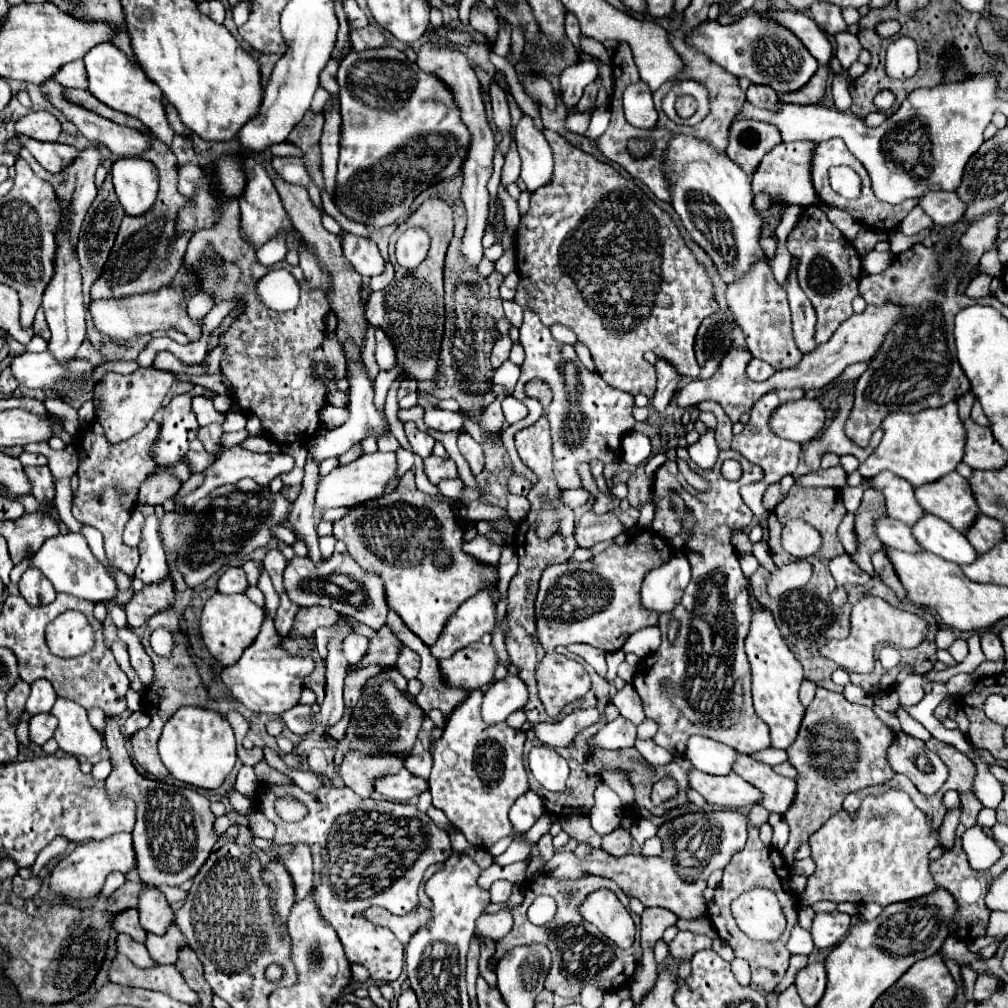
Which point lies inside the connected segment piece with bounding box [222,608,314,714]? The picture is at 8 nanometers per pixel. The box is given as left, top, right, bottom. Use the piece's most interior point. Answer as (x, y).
(266, 679)

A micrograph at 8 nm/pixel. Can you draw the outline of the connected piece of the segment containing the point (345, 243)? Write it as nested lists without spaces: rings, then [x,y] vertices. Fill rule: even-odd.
[[[342,232],[342,250],[348,262],[362,274],[362,276],[376,276],[384,270],[384,258],[376,242],[370,238],[354,236],[350,232]]]

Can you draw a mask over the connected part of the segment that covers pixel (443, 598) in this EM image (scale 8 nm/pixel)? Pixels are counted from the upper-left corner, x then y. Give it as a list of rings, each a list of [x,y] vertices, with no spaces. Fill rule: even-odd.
[[[408,470],[402,476],[398,488],[386,496],[384,504],[410,504],[414,508],[420,508],[422,512],[414,512],[412,526],[390,526],[390,522],[386,522],[386,516],[382,518],[382,514],[376,514],[380,510],[364,510],[358,514],[348,512],[344,518],[334,522],[332,534],[336,536],[336,540],[342,540],[348,546],[348,554],[360,564],[360,568],[364,568],[366,572],[376,572],[382,578],[388,606],[400,614],[404,624],[416,636],[420,636],[424,644],[432,646],[438,640],[448,616],[484,584],[494,584],[498,580],[496,568],[486,568],[474,558],[464,556],[460,548],[464,534],[462,522],[454,518],[454,512],[446,502],[432,498],[416,488],[414,470]],[[424,510],[428,510],[430,516]],[[444,550],[450,552],[452,560],[446,568],[440,568],[436,566],[434,558]]]

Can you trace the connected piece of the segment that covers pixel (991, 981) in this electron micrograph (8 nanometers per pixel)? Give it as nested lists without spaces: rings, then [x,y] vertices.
[[[982,974],[976,980],[976,988],[974,988],[974,1002],[980,1002],[984,998],[988,998],[992,992],[996,992],[996,988],[1000,986],[1000,980],[992,974]]]

